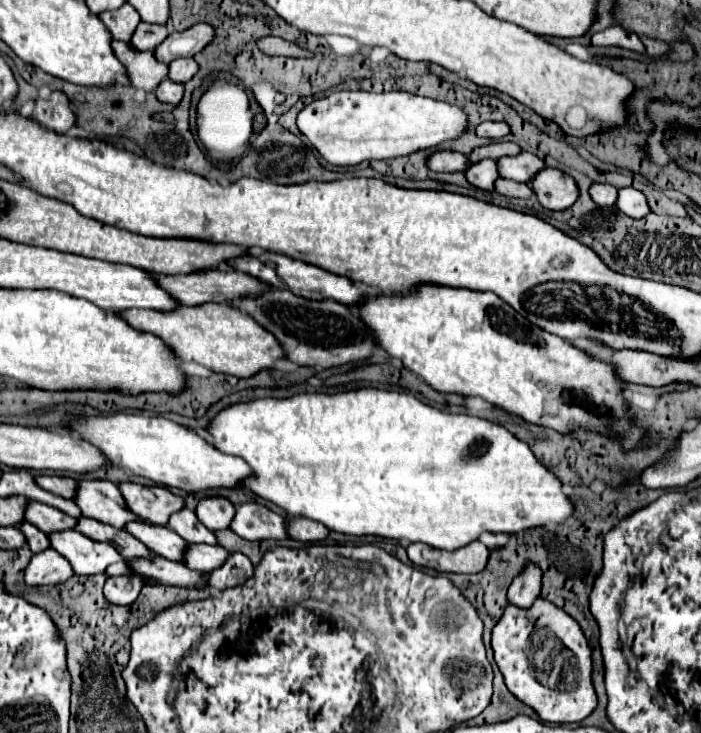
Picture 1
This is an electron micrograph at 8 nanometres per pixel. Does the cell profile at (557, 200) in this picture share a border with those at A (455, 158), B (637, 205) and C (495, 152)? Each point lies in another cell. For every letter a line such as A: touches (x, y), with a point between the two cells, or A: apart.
A: apart
B: apart
C: apart

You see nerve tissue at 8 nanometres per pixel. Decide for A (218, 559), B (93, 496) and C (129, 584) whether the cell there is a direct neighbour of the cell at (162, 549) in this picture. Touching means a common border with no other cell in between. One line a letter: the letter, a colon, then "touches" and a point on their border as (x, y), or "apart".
A: touches (185, 554)
B: touches (133, 521)
C: apart

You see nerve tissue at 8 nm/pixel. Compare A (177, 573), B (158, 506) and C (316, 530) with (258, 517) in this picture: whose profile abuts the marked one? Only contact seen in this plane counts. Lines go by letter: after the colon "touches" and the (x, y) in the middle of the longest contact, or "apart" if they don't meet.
A: apart
B: apart
C: touches (287, 528)

